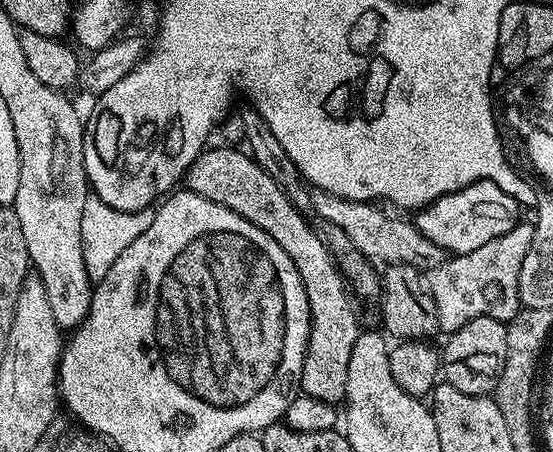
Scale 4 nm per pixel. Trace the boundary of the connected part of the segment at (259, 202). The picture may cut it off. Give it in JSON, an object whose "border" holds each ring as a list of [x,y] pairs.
{"border":[[[215,146],[212,150],[210,147],[198,154],[187,170],[185,186],[202,198],[228,206],[230,210],[264,230],[274,242],[281,244],[283,251],[293,260],[311,309],[311,334],[307,338],[307,354],[299,373],[299,386],[302,393],[322,402],[342,403],[346,396],[349,360],[353,344],[361,333],[361,326],[355,315],[356,303],[339,267],[327,250],[320,231],[314,230],[299,215],[302,214],[300,207],[287,199],[283,189],[256,164],[250,153],[243,151],[242,154],[231,146]]]}

